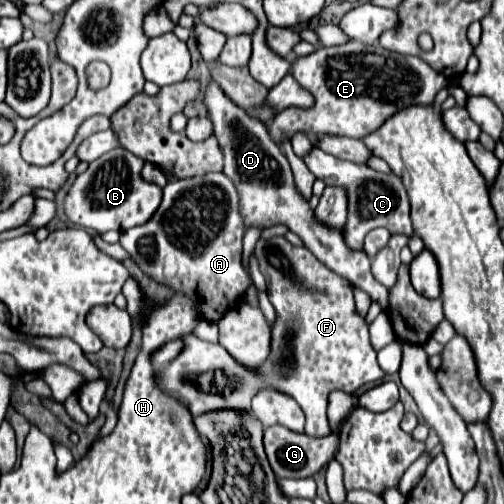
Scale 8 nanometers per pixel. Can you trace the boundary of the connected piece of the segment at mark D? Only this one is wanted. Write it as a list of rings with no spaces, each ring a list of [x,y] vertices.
[[[211,82],[207,88],[205,104],[209,110],[209,118],[213,122],[213,128],[215,128],[215,136],[225,154],[225,170],[223,172],[237,186],[239,204],[241,204],[241,212],[243,212],[247,228],[255,226],[255,224],[259,224],[263,228],[269,228],[273,224],[287,224],[293,232],[297,232],[301,236],[305,246],[329,270],[347,278],[351,282],[351,286],[367,292],[371,296],[371,300],[379,302],[379,306],[387,314],[387,292],[389,290],[373,278],[373,274],[369,270],[369,256],[363,250],[361,252],[349,250],[343,240],[341,230],[325,228],[323,224],[319,224],[315,220],[313,210],[309,208],[307,200],[303,196],[299,196],[299,192],[295,190],[289,162],[287,162],[285,154],[281,152],[281,148],[271,140],[267,126],[255,118],[249,118],[245,114],[245,110],[239,108],[237,104],[233,104],[215,82]]]

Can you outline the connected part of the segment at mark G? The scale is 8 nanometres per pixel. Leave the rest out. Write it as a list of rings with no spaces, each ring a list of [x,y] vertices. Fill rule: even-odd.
[[[269,426],[265,428],[263,442],[265,442],[269,464],[277,478],[309,478],[315,472],[319,472],[321,466],[325,466],[329,460],[335,458],[339,438],[337,434],[329,434],[325,438],[311,438],[307,434],[291,432],[289,428],[283,428],[283,426]]]

